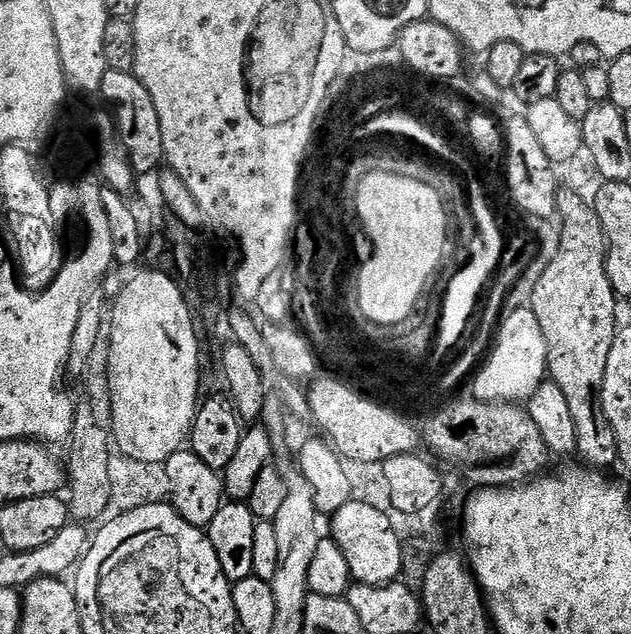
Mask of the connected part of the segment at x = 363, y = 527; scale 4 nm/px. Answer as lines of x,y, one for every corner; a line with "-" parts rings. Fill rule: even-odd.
349,500
332,515
330,534
344,552
353,581
366,585
384,585
401,577
403,541
394,532
386,513
368,504

